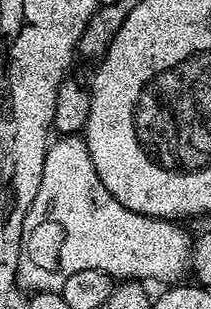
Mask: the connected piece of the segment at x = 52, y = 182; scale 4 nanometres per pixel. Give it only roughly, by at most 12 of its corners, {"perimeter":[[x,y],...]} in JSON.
{"perimeter":[[85,137],[46,148],[17,285],[177,283],[192,234],[124,208]]}

